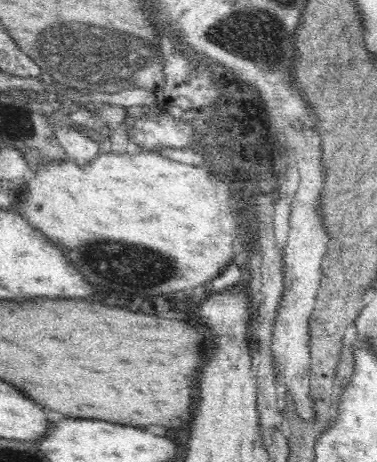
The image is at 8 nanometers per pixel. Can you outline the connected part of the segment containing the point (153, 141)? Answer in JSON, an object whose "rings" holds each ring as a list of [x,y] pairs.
{"rings":[[[165,113],[155,118],[137,118],[131,129],[127,128],[128,138],[138,146],[146,146],[149,151],[165,148],[189,148],[193,144],[195,128],[189,122],[175,119]]]}

